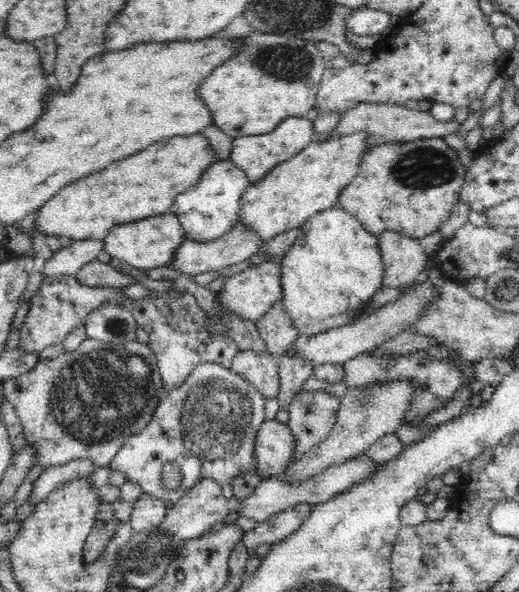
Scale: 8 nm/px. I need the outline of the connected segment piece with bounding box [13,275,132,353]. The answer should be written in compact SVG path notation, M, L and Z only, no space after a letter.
M76 275L45 276L38 292L31 296L29 311L23 326L14 332L13 338L18 340L18 349L31 352L41 352L46 346L53 346L66 340L66 336L78 325L82 325L92 310L98 310L100 304L111 302L122 308L130 308L132 301L124 297L124 288L106 286L84 286Z

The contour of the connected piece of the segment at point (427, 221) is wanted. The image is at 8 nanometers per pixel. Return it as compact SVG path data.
M420 138L414 142L386 143L371 147L360 162L360 170L354 181L342 190L338 206L353 214L362 226L374 235L384 230L404 233L413 239L424 238L440 227L452 212L452 206L458 202L458 194L465 184L467 167L462 164L456 149L450 147L441 138Z

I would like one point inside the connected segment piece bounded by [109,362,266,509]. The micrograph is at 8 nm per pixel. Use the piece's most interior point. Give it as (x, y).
(208, 426)

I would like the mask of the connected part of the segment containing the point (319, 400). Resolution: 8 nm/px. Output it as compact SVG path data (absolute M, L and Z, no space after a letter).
M300 391L286 407L289 410L287 426L296 437L293 464L302 460L310 450L330 435L336 423L340 395L334 392Z

